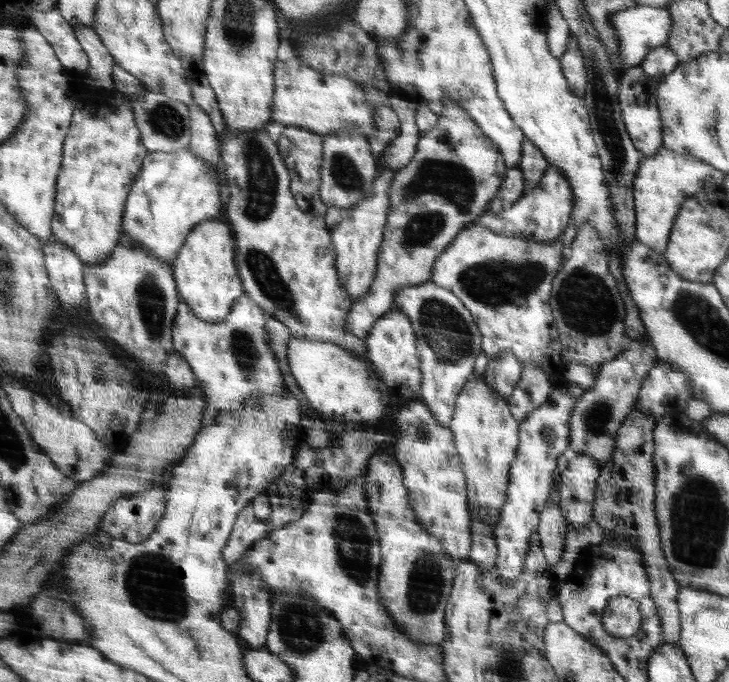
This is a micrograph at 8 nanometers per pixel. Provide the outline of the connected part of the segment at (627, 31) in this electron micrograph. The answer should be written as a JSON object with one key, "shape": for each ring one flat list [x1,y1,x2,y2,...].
{"shape":[[639,4,632,6,632,8,624,8,620,12,614,12,614,15,612,27,614,27,614,32,620,41,620,57,622,57,620,67,622,67,622,72,640,65,646,54,653,48,667,45,670,26,673,24,668,9]]}

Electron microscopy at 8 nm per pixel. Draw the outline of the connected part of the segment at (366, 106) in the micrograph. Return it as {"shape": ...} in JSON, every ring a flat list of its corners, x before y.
{"shape":[[286,53,275,66,277,90,273,100,273,121,308,129,322,136,336,131,354,129,366,135,377,130,374,108,367,102,365,89,356,81,342,75,326,75,310,68,294,55]]}

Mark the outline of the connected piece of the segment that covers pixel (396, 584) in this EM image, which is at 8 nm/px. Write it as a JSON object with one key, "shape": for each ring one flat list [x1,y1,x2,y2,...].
{"shape":[[374,454,366,469,368,476,369,513,380,533,381,578,380,595,386,611,402,626,402,631,426,645,442,644,448,633,445,611,448,610,456,565,441,540,422,528,412,510,408,491,402,484,402,465,390,454]]}

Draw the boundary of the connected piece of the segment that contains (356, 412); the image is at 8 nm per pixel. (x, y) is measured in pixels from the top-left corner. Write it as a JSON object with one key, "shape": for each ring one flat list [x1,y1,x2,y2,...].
{"shape":[[292,338,288,352,288,366,296,384,324,419,378,425,386,417,390,402,398,402,373,368,367,351,355,356,349,349,332,342]]}

